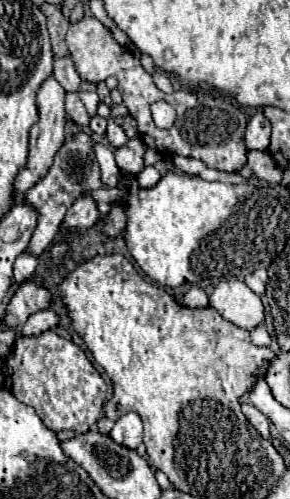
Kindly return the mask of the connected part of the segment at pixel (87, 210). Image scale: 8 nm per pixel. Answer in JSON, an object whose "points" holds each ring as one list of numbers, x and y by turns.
{"points":[[81,195,73,207,67,211,65,219,63,219,63,227,73,227,79,231,85,231,89,227,93,227,99,219,99,209,97,203,91,195]]}

